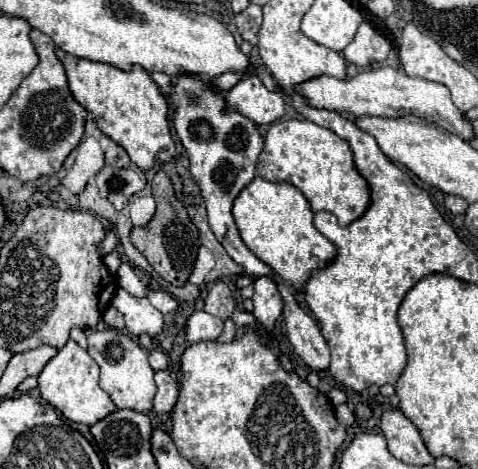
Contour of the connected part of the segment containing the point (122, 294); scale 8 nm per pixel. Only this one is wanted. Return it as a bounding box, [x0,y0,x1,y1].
[111,289,165,337]

